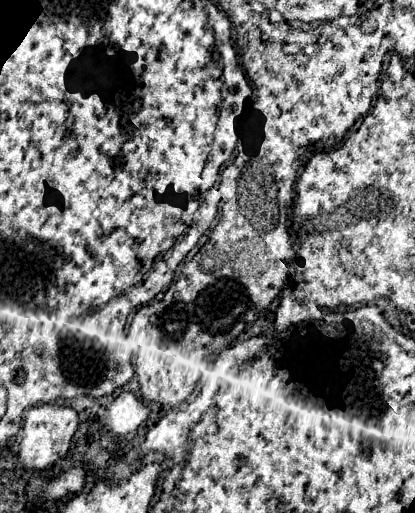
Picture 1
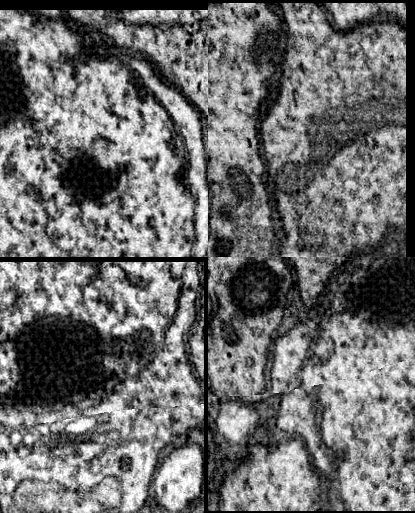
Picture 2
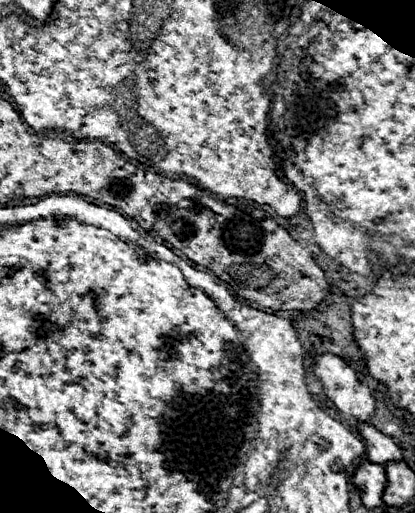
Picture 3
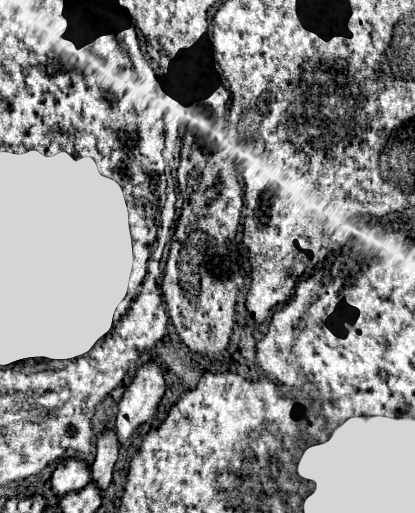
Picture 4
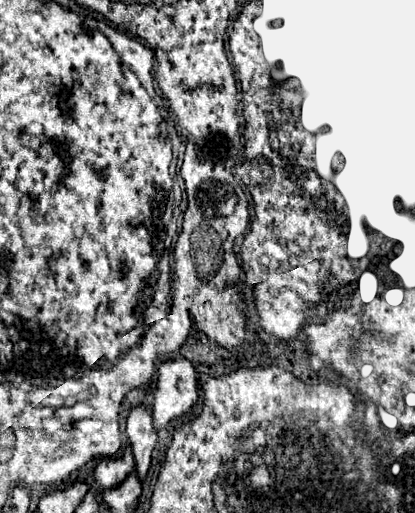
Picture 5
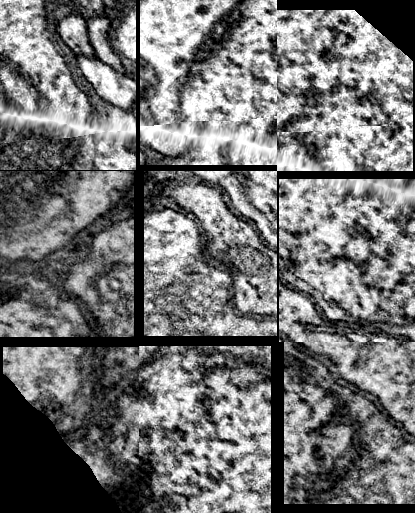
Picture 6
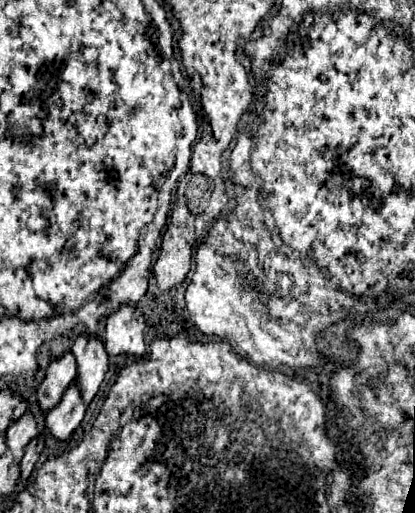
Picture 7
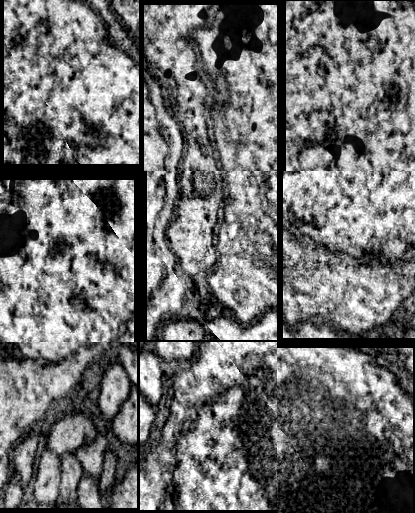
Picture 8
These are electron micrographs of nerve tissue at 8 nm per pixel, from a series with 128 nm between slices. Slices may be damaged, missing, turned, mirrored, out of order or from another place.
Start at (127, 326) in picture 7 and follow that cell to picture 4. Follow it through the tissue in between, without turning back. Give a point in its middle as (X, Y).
(138, 405)

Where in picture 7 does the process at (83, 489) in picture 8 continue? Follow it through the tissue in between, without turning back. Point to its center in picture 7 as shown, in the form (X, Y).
(6, 473)

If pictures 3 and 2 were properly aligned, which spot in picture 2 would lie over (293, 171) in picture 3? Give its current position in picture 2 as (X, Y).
(333, 305)

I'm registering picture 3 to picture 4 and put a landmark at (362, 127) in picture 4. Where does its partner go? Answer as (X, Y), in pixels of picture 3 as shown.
(194, 44)

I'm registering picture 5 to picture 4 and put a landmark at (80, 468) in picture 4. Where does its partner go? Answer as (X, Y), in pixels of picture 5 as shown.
(112, 480)

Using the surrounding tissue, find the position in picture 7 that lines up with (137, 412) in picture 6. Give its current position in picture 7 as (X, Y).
(372, 251)

